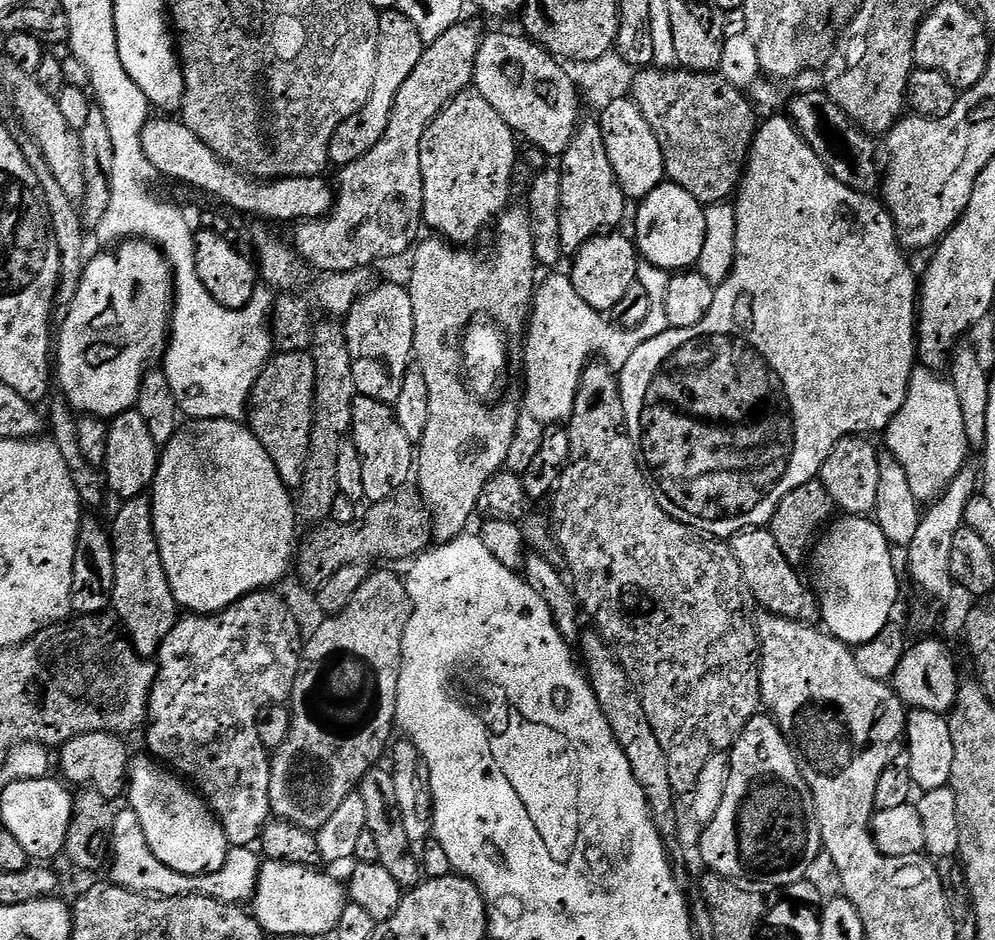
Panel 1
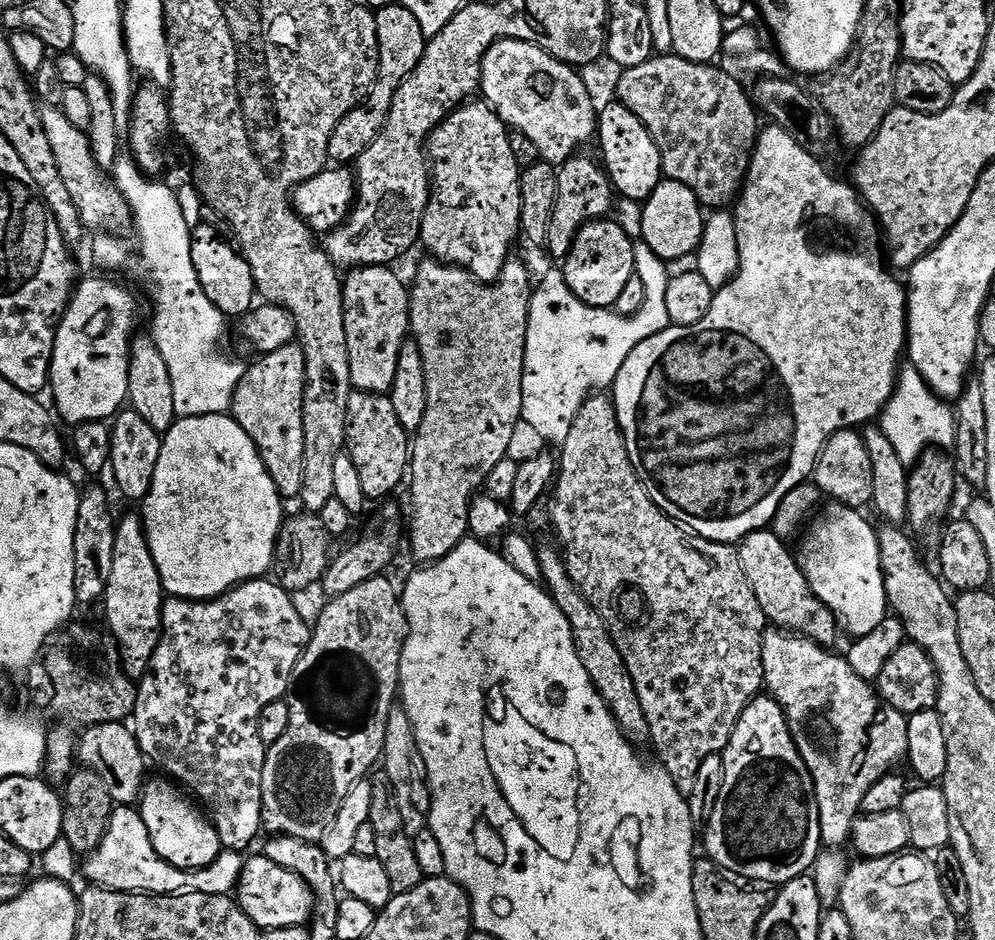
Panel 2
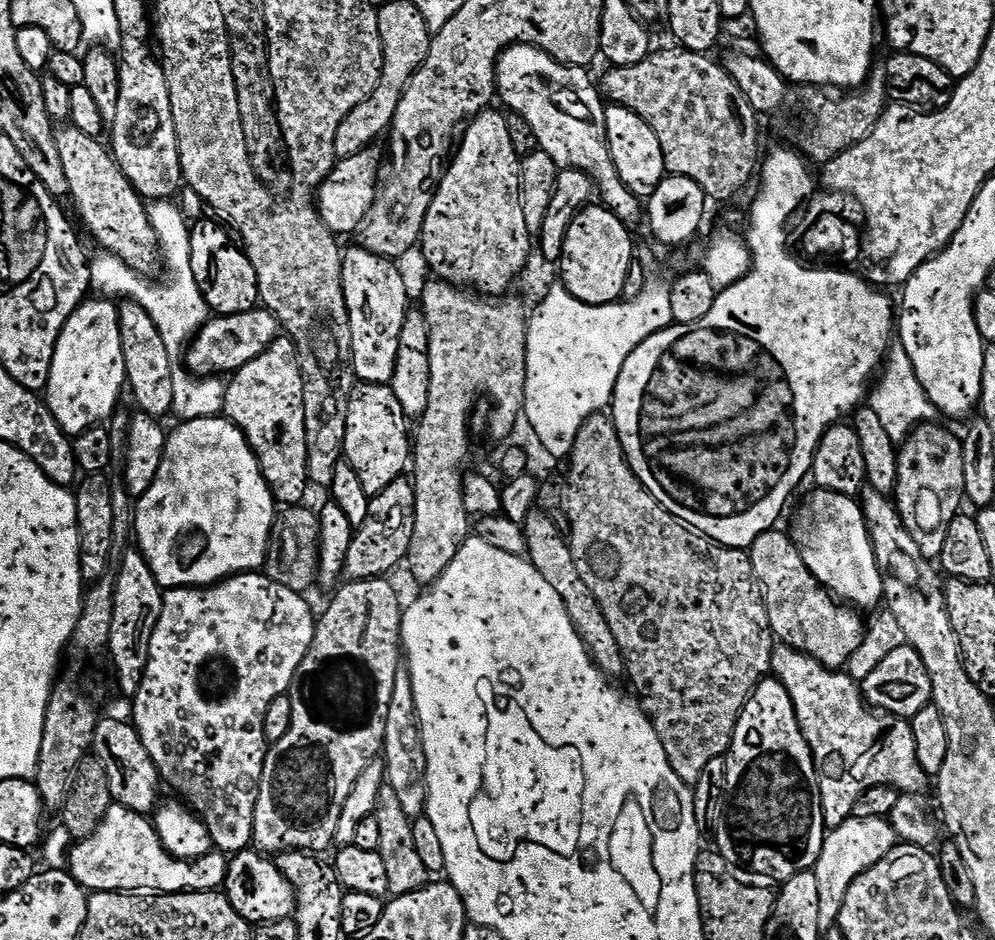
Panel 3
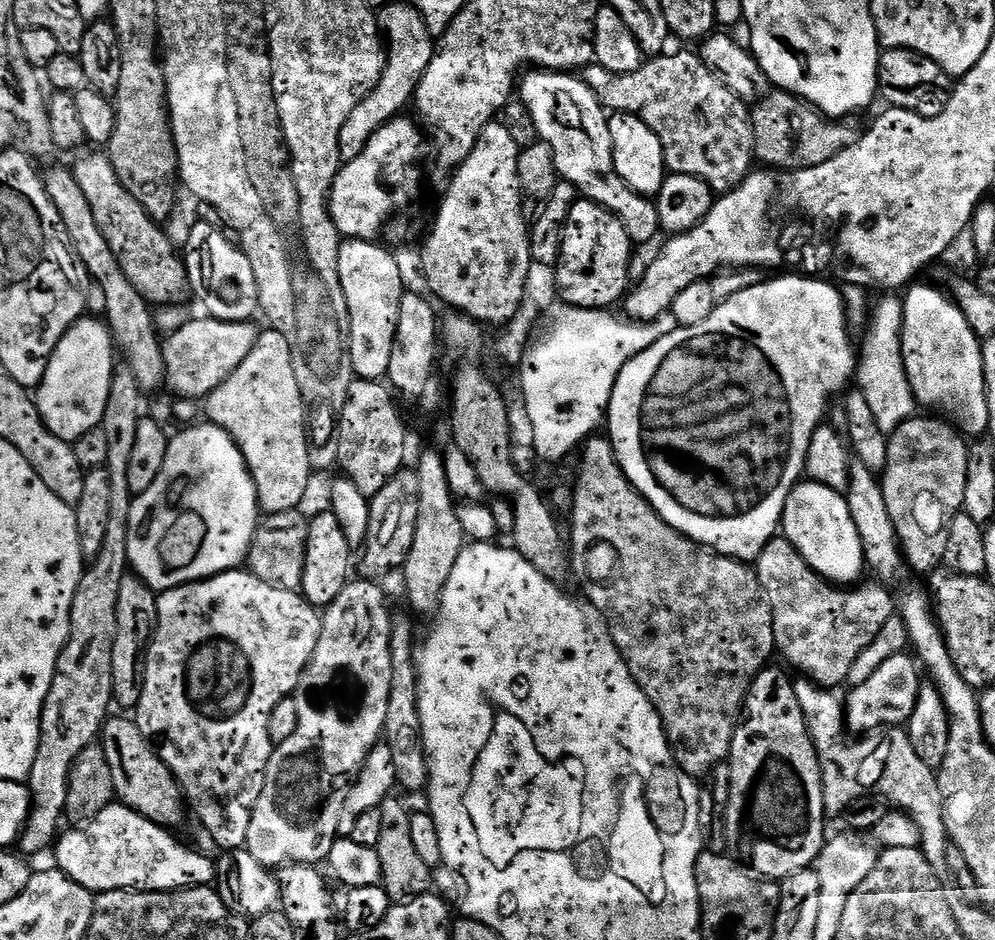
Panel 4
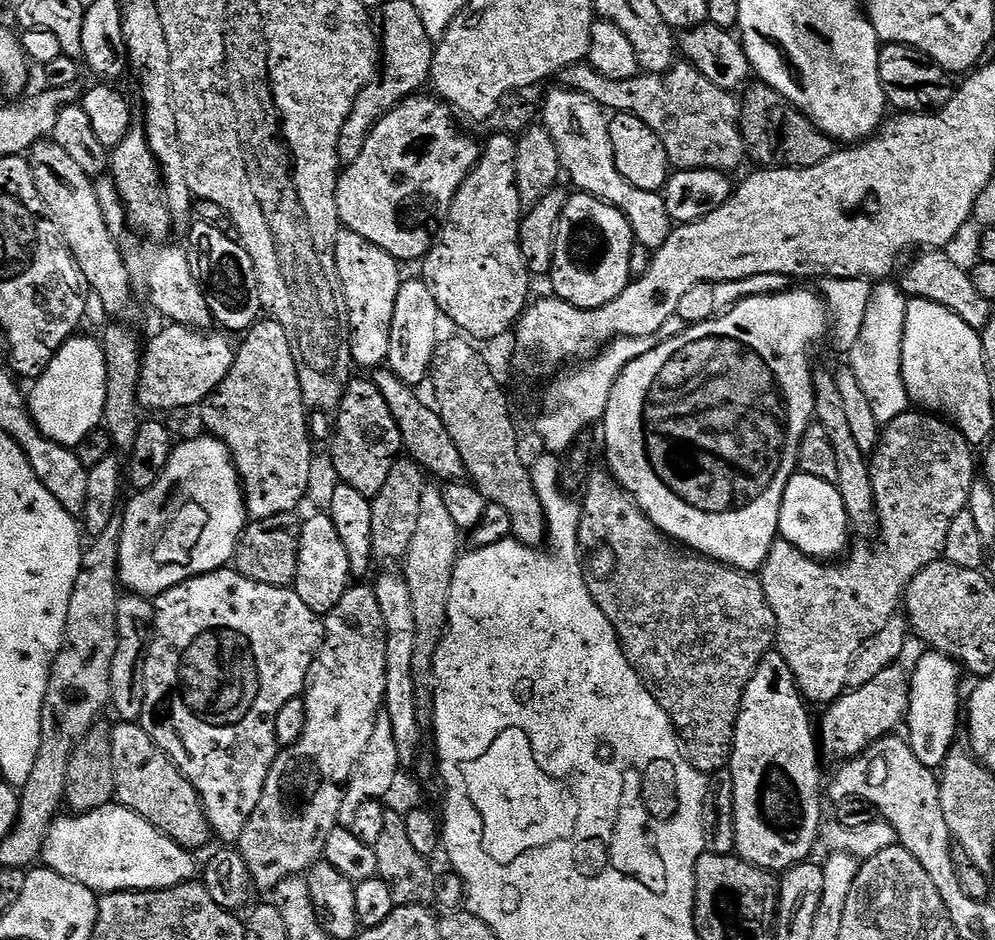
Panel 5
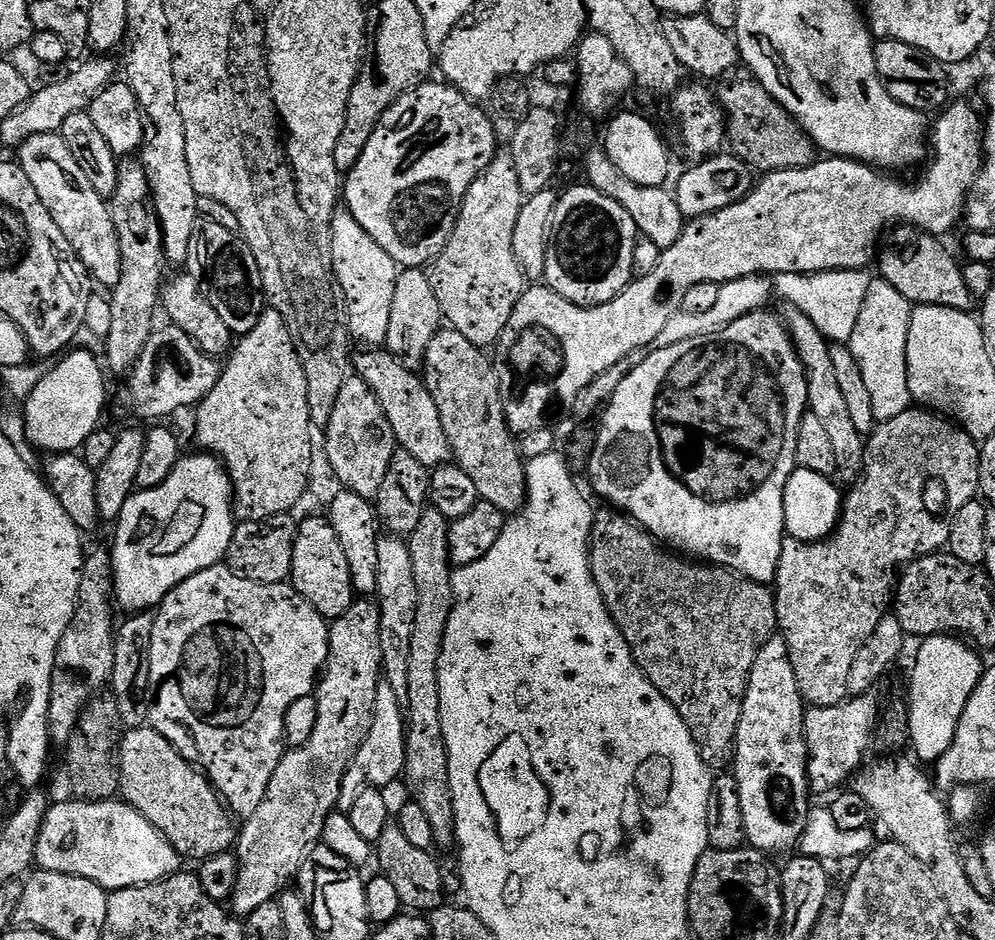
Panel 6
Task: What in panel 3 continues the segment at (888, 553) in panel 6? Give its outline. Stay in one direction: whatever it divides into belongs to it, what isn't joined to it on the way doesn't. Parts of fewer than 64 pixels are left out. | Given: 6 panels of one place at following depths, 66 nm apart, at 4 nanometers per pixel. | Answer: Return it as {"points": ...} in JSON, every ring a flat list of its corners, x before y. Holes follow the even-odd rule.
{"points":[[934,422,920,425,899,445,894,491,896,513,906,530,910,530,922,554,929,558,938,558,942,554,946,530,954,517,961,515,960,504,965,503,961,437,937,426],[780,531,762,533,750,549,752,569,764,593,772,635,783,647,809,656,823,668,843,669,850,662,850,654,862,646,865,621,860,621,851,607,837,602,832,593,822,587,818,578,810,574,806,562,802,562,802,554,791,535]]}

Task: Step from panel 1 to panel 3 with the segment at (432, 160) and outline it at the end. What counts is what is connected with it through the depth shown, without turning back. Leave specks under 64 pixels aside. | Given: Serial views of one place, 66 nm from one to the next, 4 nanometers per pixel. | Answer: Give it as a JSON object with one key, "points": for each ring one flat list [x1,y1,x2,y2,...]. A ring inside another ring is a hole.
{"points":[[496,111,480,113,463,129,458,147,440,177,436,193,432,195,432,205,426,214,418,245,419,251,424,251,424,260,435,279,461,290,471,290,484,298,503,297,507,293,504,291,520,280,534,247,534,234,526,226,526,214,520,201,522,160,516,156,514,145,510,142,509,117,503,111]]}

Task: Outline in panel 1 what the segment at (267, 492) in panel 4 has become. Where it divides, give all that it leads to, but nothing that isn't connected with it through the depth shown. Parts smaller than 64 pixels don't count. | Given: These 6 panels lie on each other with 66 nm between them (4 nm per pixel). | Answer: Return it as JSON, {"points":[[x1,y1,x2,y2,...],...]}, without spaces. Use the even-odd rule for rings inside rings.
{"points":[[280,352,265,364,252,391,250,407,246,413,247,427,262,442,266,454,274,462,282,482,290,490,299,489,302,474,306,474,306,454,312,445,312,414,316,403,316,379,311,355,304,352]]}

